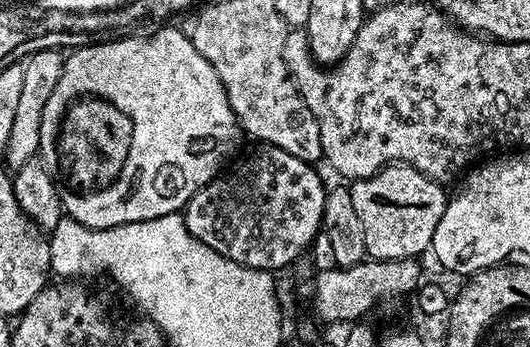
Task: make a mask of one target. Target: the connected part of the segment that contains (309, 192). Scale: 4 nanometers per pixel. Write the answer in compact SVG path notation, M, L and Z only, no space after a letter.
M258 142L256 146L254 151L247 152L233 168L230 166L228 169L222 170L210 183L203 185L203 189L199 189L195 193L195 197L191 197L191 201L183 209L183 214L190 233L199 241L203 241L203 245L211 245L211 249L215 249L215 253L219 253L244 267L277 273L280 272L280 267L285 267L288 263L289 266L296 264L297 260L302 258L303 253L312 248L314 239L318 238L319 232L322 230L321 218L323 217L327 183L321 180L320 173L316 171L318 168L314 164L303 162L299 157L287 153L287 149L279 149L275 145L262 142Z

